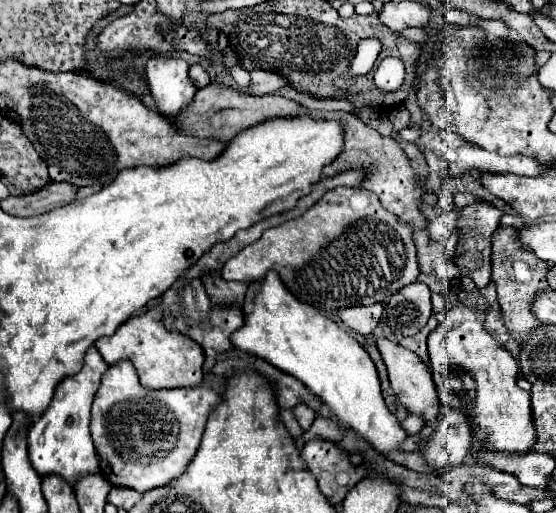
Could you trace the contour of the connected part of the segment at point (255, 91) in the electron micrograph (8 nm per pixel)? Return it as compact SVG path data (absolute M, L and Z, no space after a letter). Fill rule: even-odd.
M254 70L254 72L250 72L250 76L252 76L252 84L248 86L248 94L252 94L252 96L272 94L280 86L288 84L286 78L280 78L278 74L266 72L266 70Z

